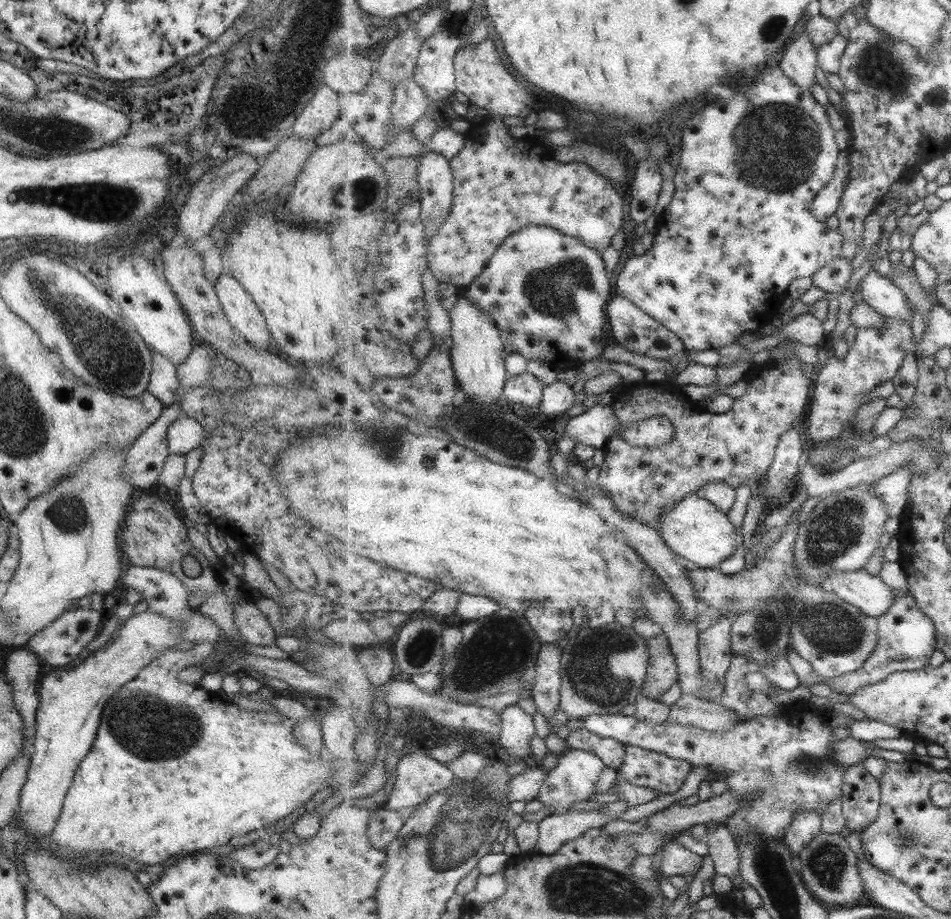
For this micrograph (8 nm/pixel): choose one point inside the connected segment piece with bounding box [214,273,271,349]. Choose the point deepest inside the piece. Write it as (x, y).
(242, 312)

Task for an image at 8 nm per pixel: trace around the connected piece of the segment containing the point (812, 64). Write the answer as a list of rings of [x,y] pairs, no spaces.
[[[807,30],[782,53],[780,67],[800,86],[812,92],[816,86],[816,72],[819,62],[819,48]]]

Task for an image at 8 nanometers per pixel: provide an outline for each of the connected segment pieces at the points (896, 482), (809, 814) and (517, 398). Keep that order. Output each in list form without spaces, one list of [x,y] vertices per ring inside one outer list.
[[[900,469],[872,485],[862,485],[862,487],[872,489],[885,500],[891,517],[902,517],[911,501],[909,488],[913,480],[914,473],[910,469]]]
[[[816,809],[812,811],[801,810],[798,811],[794,820],[788,827],[784,840],[794,851],[796,858],[799,858],[804,847],[823,832],[823,816]]]
[[[527,372],[520,376],[511,377],[505,388],[506,405],[510,407],[513,403],[529,406],[534,410],[542,408],[547,387],[538,376]]]

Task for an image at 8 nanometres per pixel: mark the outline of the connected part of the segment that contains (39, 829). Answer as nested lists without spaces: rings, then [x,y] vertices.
[[[146,609],[124,621],[118,630],[118,637],[89,652],[79,666],[56,668],[39,679],[34,752],[15,815],[26,827],[26,834],[36,840],[53,834],[76,769],[94,744],[107,700],[159,654],[169,648],[171,650],[181,640],[183,626],[176,619]]]

